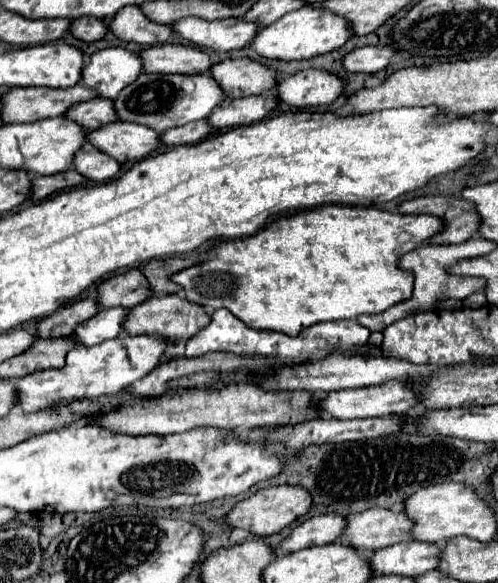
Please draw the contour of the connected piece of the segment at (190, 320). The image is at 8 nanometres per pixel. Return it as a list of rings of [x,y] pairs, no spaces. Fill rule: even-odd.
[[[167,294],[167,296],[153,296],[147,302],[135,306],[127,314],[127,322],[123,324],[125,334],[161,334],[163,338],[171,338],[171,342],[187,340],[193,334],[197,334],[203,326],[211,322],[211,316],[205,312],[203,306],[187,302],[179,294]]]

